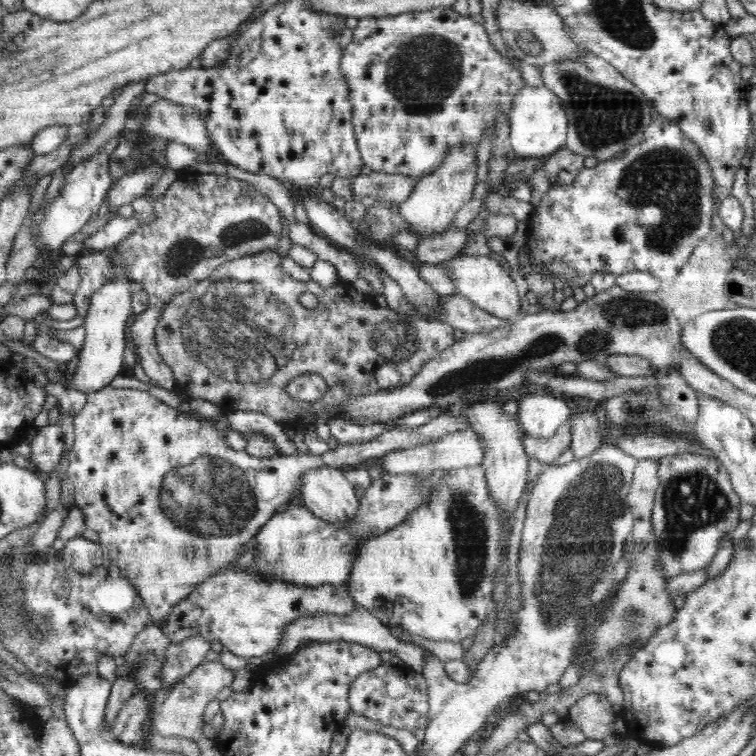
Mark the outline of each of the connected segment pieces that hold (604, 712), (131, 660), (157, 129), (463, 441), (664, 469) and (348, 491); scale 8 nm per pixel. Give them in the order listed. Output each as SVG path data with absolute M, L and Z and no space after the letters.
M586 694L569 708L567 718L581 730L588 739L604 740L614 730L617 713L610 701L599 694Z
M156 623L145 626L122 656L115 656L117 676L127 676L141 690L151 696L162 690L162 666L166 660L166 650L173 642Z
M165 99L148 106L146 120L141 128L150 138L185 144L202 157L212 148L212 139L198 111Z
M472 427L452 432L426 444L420 444L408 449L397 449L384 455L383 472L388 471L394 475L406 473L432 473L448 472L456 468L470 468L470 466L481 466L485 454L485 444L481 437Z
M690 453L668 455L659 459L658 476L660 484L654 500L652 531L662 574L669 581L680 574L690 574L689 572L707 568L721 547L721 540L732 533L742 521L739 506L745 502L736 494L729 472L717 458Z
M322 466L304 472L298 492L301 494L300 500L304 502L304 506L310 509L312 514L330 524L348 524L356 516L359 501L355 487L338 468Z

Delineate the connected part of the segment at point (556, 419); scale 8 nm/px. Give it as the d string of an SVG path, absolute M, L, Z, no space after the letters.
M524 394L517 398L517 420L527 435L548 440L572 414L570 405L556 395Z

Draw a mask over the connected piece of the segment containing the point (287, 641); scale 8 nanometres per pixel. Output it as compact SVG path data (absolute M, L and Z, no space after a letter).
M358 606L356 614L340 614L340 616L337 614L314 614L294 620L292 624L286 626L280 648L275 653L280 656L292 654L297 650L299 644L306 639L322 642L345 640L346 642L357 642L362 646L374 649L376 652L388 651L393 656L398 656L404 665L412 667L417 673L422 673L424 664L426 664L426 649L424 647L396 639L389 627L384 626L378 618L372 616L362 606Z

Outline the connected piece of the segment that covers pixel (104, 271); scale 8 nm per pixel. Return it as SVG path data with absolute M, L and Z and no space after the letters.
M214 173L201 174L199 176L182 176L176 179L168 187L165 194L161 195L153 203L155 219L148 223L146 228L140 228L126 236L117 246L112 246L101 251L82 254L76 257L78 269L82 275L80 286L74 293L73 305L78 315L84 319L88 314L90 300L94 293L115 274L120 271L128 279L142 283L143 290L148 293L149 304L143 314L138 315L130 328L132 342L138 351L137 359L148 378L155 385L173 391L175 388L174 374L165 365L158 353L155 342L155 330L158 319L162 316L164 308L178 293L187 291L197 282L208 278L215 268L221 264L229 263L243 256L252 256L264 252L276 252L278 242L282 237L282 225L280 224L279 208L254 186L246 181L232 178L228 175Z

